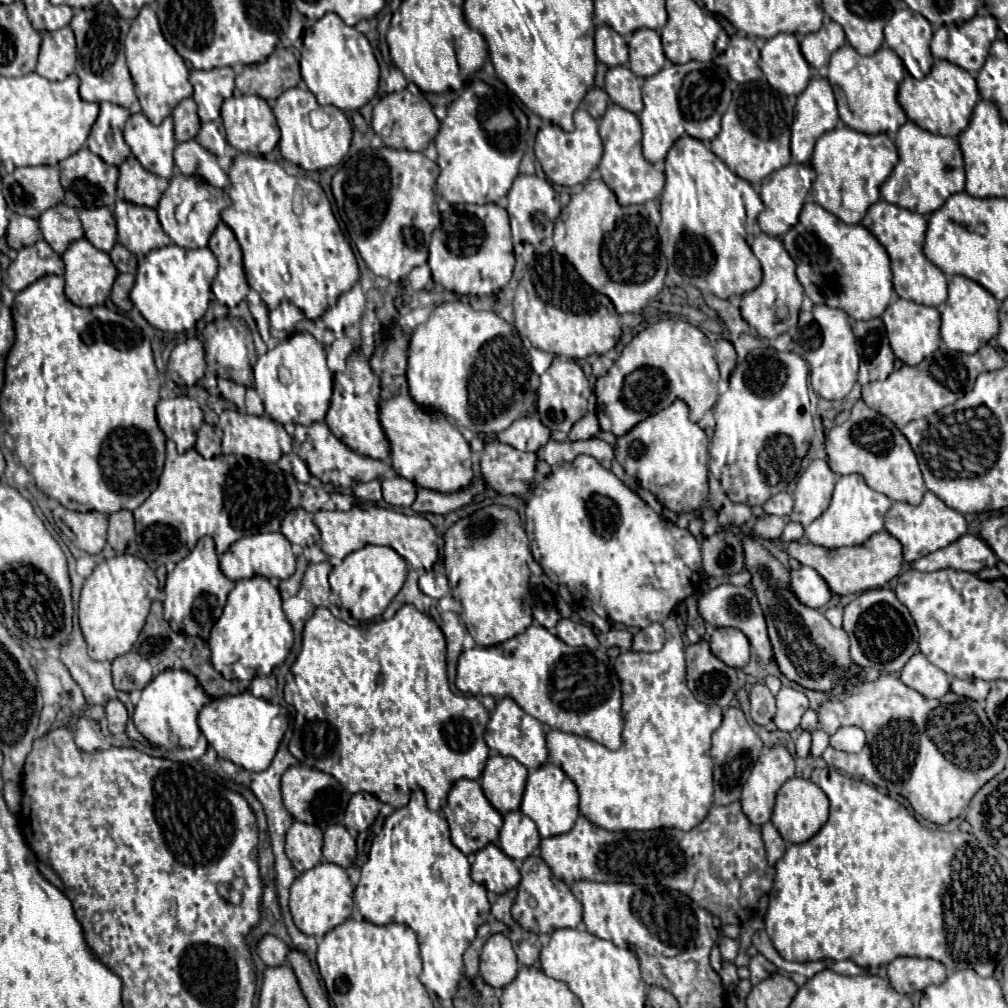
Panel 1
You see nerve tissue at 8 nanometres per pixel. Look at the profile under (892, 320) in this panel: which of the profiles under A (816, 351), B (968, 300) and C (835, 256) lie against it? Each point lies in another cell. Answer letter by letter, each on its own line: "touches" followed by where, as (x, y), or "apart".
A: apart
B: touches (940, 325)
C: touches (887, 306)

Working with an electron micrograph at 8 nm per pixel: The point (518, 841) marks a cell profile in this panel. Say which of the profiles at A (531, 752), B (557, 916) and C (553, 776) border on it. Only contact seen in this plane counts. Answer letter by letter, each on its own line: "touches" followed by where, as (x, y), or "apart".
A: apart
B: touches (527, 857)
C: touches (532, 820)

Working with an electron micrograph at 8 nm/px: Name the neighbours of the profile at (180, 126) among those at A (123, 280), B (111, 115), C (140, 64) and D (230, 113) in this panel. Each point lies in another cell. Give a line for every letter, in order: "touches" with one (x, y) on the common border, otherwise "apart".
A: apart
B: apart
C: touches (178, 103)
D: apart

